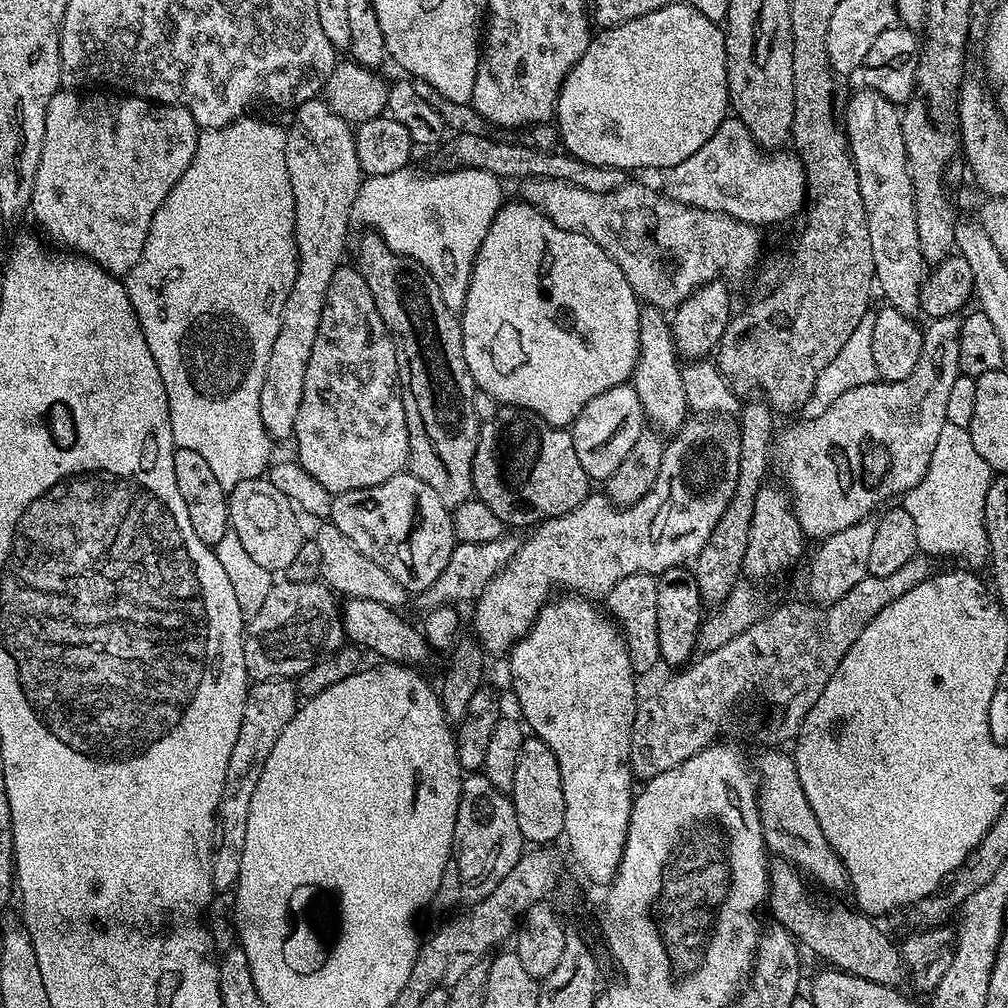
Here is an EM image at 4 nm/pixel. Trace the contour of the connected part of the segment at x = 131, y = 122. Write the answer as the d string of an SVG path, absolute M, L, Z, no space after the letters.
M58 90L50 98L50 106L46 106L46 130L42 138L42 154L38 158L38 174L34 174L30 216L40 223L41 230L39 229L39 231L45 237L48 235L53 240L53 242L51 241L53 245L85 256L87 260L92 260L98 266L111 272L113 276L124 278L136 265L138 258L142 258L142 246L146 246L146 234L150 230L150 222L154 218L158 206L162 206L162 202L166 202L166 194L170 194L170 190L174 190L178 178L182 178L182 174L186 174L186 166L190 166L190 162L194 158L194 150L198 146L201 129L197 128L190 110L179 108L173 104L158 104L127 94L83 96L84 94L80 90Z

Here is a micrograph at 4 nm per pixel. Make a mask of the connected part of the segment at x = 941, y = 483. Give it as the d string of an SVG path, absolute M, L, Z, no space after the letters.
M947 423L942 426L942 434L938 434L938 446L934 446L934 458L930 458L930 466L918 482L902 497L902 507L914 518L914 530L918 534L918 546L920 552L929 557L936 556L958 556L965 560L965 565L980 570L980 567L987 565L990 560L988 550L988 535L984 525L984 507L986 506L986 494L992 485L994 473L990 466L974 450L974 442L970 442L970 434L967 428L954 426Z

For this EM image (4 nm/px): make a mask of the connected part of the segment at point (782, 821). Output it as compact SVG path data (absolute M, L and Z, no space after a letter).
M768 750L758 764L758 795L760 798L760 821L764 827L764 843L769 853L800 869L813 885L821 884L832 892L840 892L849 887L848 871L838 858L836 851L822 834L822 826L810 808L806 790L798 778L795 759L784 750Z

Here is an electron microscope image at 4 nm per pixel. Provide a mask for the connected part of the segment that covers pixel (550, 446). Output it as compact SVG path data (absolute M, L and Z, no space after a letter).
M500 406L493 417L483 421L478 434L477 450L472 460L473 493L475 499L486 502L506 526L527 529L551 516L561 516L578 506L590 494L590 481L571 451L564 450L556 456L555 431L538 414L524 408Z

